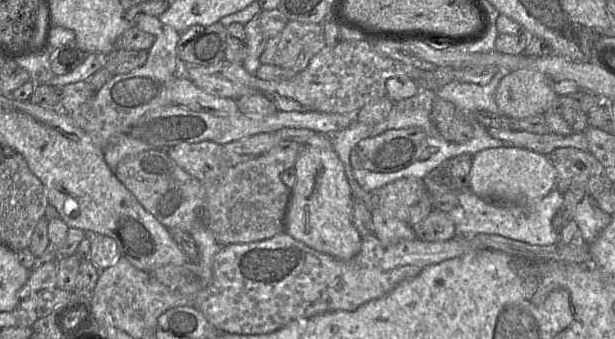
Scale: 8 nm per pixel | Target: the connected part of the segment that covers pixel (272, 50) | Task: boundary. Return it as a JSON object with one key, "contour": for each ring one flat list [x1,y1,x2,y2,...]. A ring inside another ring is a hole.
{"contour":[[288,21,278,35,267,40,259,64,275,65,299,73,325,46,322,24]]}

